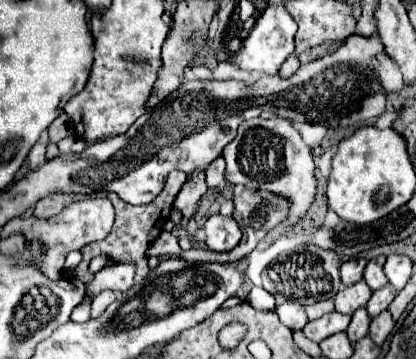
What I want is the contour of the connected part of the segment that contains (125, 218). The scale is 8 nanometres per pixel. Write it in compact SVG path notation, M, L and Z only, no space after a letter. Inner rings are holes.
M171 171L171 177L167 177L167 183L163 187L163 191L147 205L141 205L141 207L131 207L129 203L121 201L114 192L108 192L107 197L111 199L113 207L115 207L115 225L111 229L111 233L107 235L107 239L103 241L95 241L87 247L81 249L83 253L83 261L79 263L79 267L73 271L75 279L83 281L84 284L89 284L93 278L89 270L89 264L91 259L95 255L107 255L107 257L113 257L117 263L129 263L129 261L135 261L137 265L137 279L143 279L149 275L149 265L147 265L147 257L145 257L145 251L147 247L157 239L157 235L163 231L163 225L167 223L169 215L171 215L171 209L173 209L173 201L179 193L179 189L183 187L183 183L187 181L187 175L183 171Z

